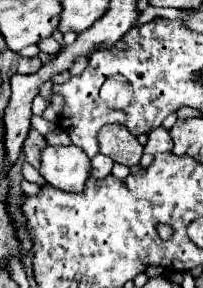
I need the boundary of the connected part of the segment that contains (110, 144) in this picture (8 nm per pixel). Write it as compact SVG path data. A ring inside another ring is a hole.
M105 124L105 128L97 134L97 140L99 152L111 156L119 164L133 166L139 164L143 156L143 146L123 124Z

